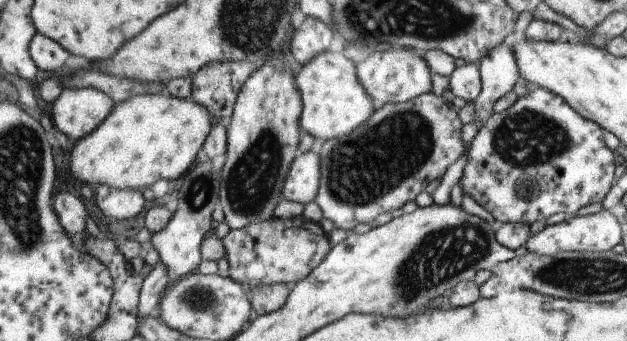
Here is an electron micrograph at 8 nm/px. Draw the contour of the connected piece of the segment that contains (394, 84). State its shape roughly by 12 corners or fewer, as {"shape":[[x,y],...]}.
{"shape":[[370,50],[356,79],[375,108],[430,91],[413,50]]}

